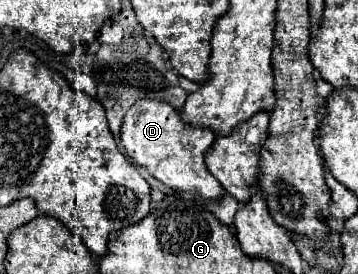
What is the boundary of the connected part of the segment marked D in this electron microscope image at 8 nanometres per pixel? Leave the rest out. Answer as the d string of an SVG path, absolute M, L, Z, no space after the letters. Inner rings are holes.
M162 101L134 103L122 123L122 145L136 165L142 165L166 187L182 193L198 193L206 201L218 201L224 195L222 185L206 169L206 151L212 147L214 139L216 135L212 131L182 123L176 109Z

